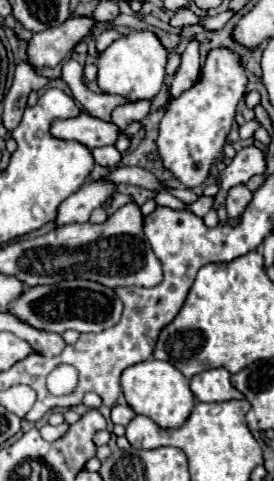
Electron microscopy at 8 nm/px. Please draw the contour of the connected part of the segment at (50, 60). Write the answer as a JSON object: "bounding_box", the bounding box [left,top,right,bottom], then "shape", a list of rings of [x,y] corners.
{"bounding_box":[28,16,96,68],"shape":[[[70,16],[64,24],[36,32],[28,42],[28,60],[32,66],[50,66],[54,68],[64,60],[72,48],[92,32],[96,20],[92,16]]]}

